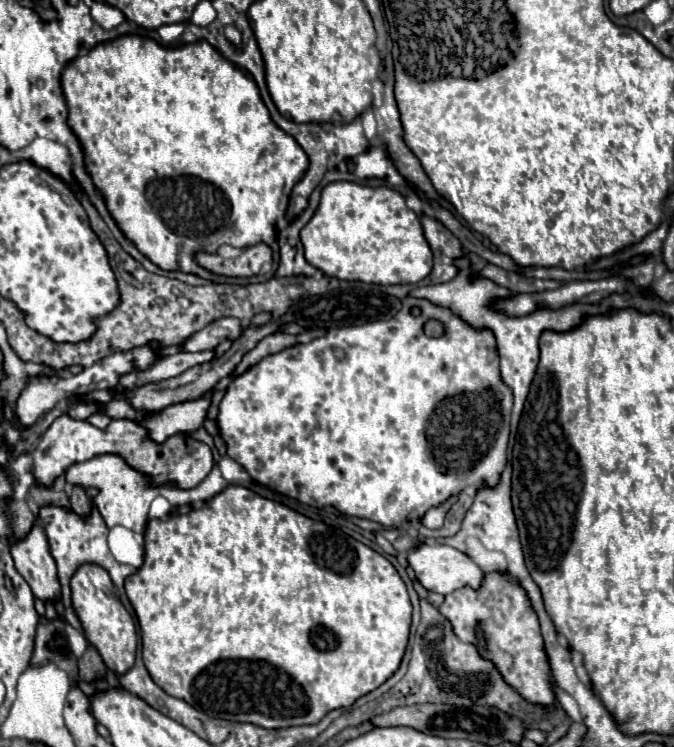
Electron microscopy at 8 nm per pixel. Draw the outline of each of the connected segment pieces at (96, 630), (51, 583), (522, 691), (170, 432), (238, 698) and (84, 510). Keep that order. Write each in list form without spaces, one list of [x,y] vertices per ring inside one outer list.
[[[84,564],[72,576],[70,586],[72,586],[72,602],[78,612],[78,618],[82,620],[86,638],[100,652],[108,668],[112,668],[116,674],[124,674],[134,664],[138,638],[136,638],[134,620],[128,614],[128,610],[122,606],[120,598],[114,594],[114,584],[108,572],[96,564]]]
[[[40,524],[22,542],[10,542],[10,552],[16,570],[30,584],[34,596],[42,602],[60,600],[60,582],[56,576],[56,562],[48,550],[48,538]]]
[[[488,572],[478,590],[466,586],[448,594],[438,606],[438,612],[450,622],[460,640],[474,644],[484,660],[496,664],[502,680],[516,694],[544,710],[556,704],[552,668],[548,668],[548,654],[544,652],[538,616],[518,578],[508,572]]]
[[[210,390],[204,400],[188,400],[188,404],[172,404],[160,412],[144,414],[140,420],[136,420],[136,424],[140,424],[148,432],[148,438],[156,444],[164,444],[168,436],[192,434],[202,428],[206,420],[212,394],[214,390]]]
[[[230,484],[212,500],[206,500],[202,506],[192,508],[184,516],[170,516],[166,522],[150,520],[144,532],[144,540],[144,564],[134,576],[126,578],[126,594],[136,612],[142,632],[144,664],[160,688],[164,688],[170,696],[188,702],[196,710],[206,712],[212,718],[250,722],[262,728],[316,724],[330,710],[350,708],[360,696],[382,686],[400,668],[412,622],[412,604],[406,584],[382,554],[374,552],[354,538],[336,534],[324,522],[314,522],[284,504],[262,498],[244,486]]]
[[[72,486],[72,492],[70,492],[70,504],[72,504],[72,510],[78,514],[78,516],[90,516],[90,510],[92,510],[92,498],[86,494],[84,486]]]

